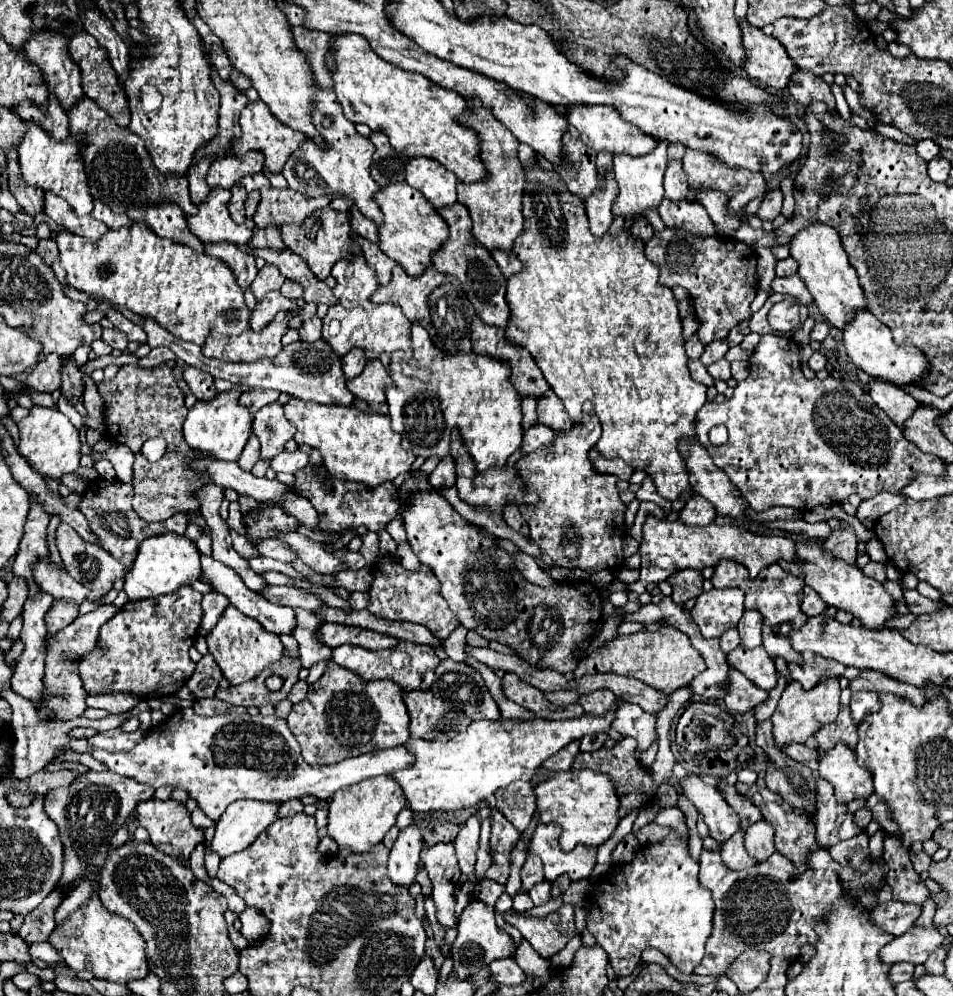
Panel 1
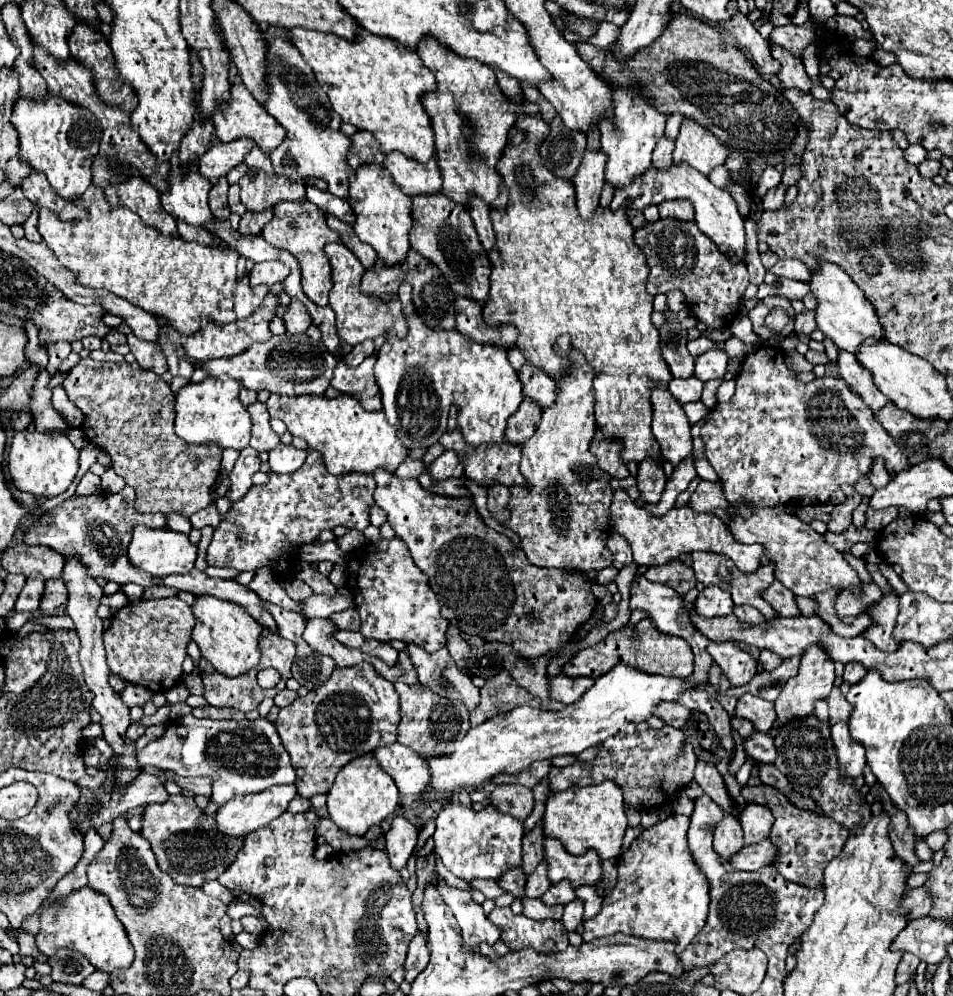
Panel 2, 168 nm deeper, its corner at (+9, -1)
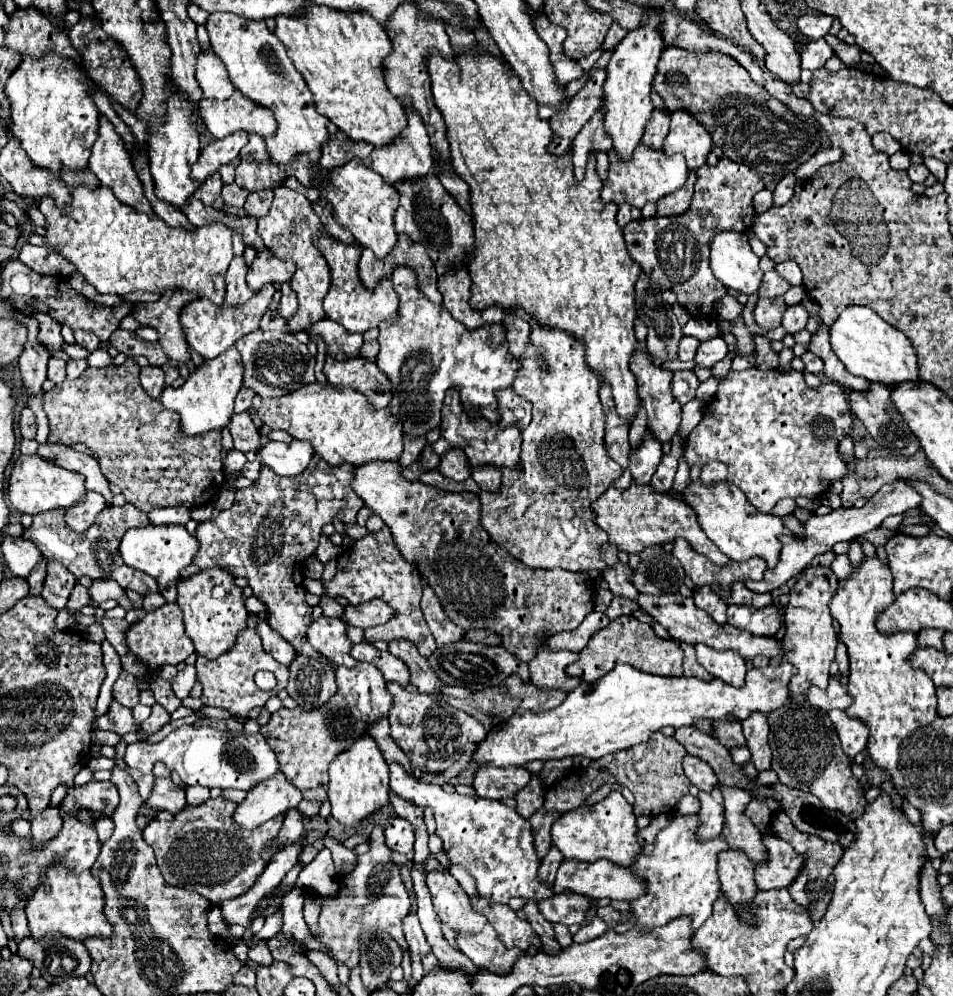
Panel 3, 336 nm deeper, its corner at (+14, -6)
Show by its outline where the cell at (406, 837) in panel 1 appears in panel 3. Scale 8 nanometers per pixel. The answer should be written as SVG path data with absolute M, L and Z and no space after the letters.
M394 817L384 833L386 833L386 845L392 851L398 851L398 853L404 853L404 855L412 851L412 847L414 847L414 827L406 819Z

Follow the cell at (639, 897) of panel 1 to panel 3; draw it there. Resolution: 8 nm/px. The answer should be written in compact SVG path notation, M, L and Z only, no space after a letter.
M698 815L674 817L658 835L652 845L644 847L644 855L640 855L632 869L636 875L646 879L648 893L636 901L632 901L632 915L622 915L612 907L600 907L598 917L608 925L616 927L622 917L628 921L636 921L636 927L660 927L676 917L690 917L692 927L698 929L712 913L714 901L720 897L720 879L716 873L718 855L728 849L726 839L720 835L716 839L698 839Z

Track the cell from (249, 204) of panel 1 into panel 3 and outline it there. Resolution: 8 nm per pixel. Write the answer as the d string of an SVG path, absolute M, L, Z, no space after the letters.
M230 183L230 185L222 187L222 199L228 207L242 207L246 197L248 197L248 191L238 187L236 183Z

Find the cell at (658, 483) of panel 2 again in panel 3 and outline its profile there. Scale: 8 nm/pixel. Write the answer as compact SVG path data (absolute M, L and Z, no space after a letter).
M646 431L642 437L642 443L634 447L630 453L628 467L632 471L632 477L642 485L650 483L660 459L662 459L662 443L656 443L656 439L652 439L652 435L648 435Z

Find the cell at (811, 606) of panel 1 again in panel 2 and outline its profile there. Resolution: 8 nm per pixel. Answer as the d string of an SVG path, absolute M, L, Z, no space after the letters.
M777 580L763 592L763 598L777 610L779 616L801 616L797 596L791 590L785 590L785 586Z

